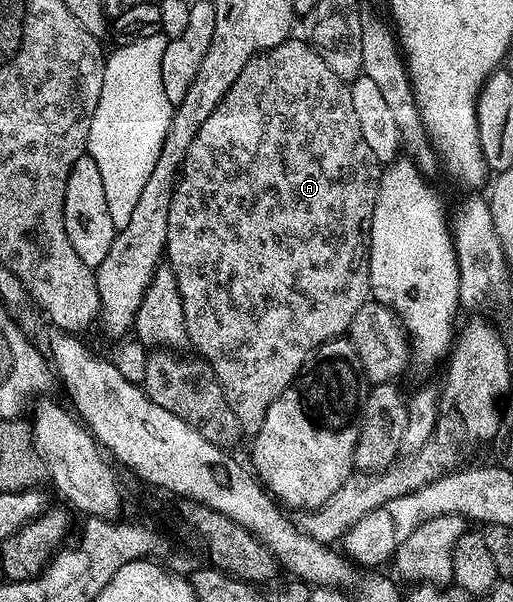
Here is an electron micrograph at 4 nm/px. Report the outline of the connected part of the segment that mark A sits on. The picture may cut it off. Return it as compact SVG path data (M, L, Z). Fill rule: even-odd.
M289 37L282 45L274 45L274 49L253 57L246 69L238 73L238 81L230 85L226 97L218 101L202 129L198 129L184 158L176 192L170 201L166 233L166 263L174 269L174 277L178 277L188 342L193 348L196 346L195 354L214 369L218 385L222 385L222 393L226 393L226 401L230 409L234 409L234 417L238 417L240 430L248 437L256 436L266 417L266 409L270 409L273 401L296 382L296 376L308 358L323 343L341 338L347 332L350 321L354 321L354 313L358 313L358 309L362 309L362 305L370 299L368 238L372 232L374 205L378 201L382 165L362 137L362 128L350 101L349 84L343 83L338 73L334 73L334 69L330 69L330 65L326 65L326 61L322 61L322 57L318 57L316 50L303 38L296 38Z

